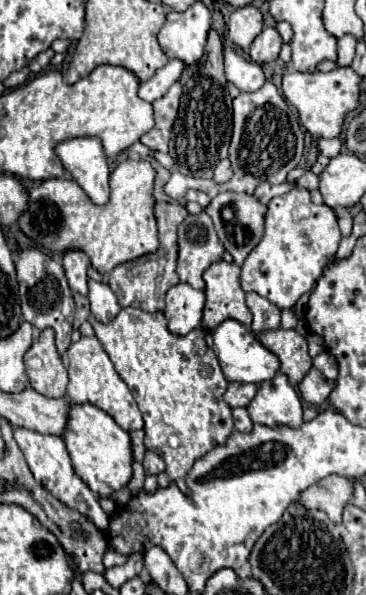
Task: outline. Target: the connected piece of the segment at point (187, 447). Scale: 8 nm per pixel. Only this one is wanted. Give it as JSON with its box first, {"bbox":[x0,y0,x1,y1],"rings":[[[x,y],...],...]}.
{"bbox":[90,308,234,496],"rings":[[[122,308],[110,324],[96,322],[94,318],[90,322],[144,416],[146,448],[166,462],[170,482],[178,484],[188,496],[184,478],[192,470],[192,464],[212,448],[224,444],[234,432],[232,408],[222,398],[228,380],[216,360],[212,334],[208,330],[192,330],[186,336],[174,336],[168,332],[162,312],[148,314],[140,308]]]}

